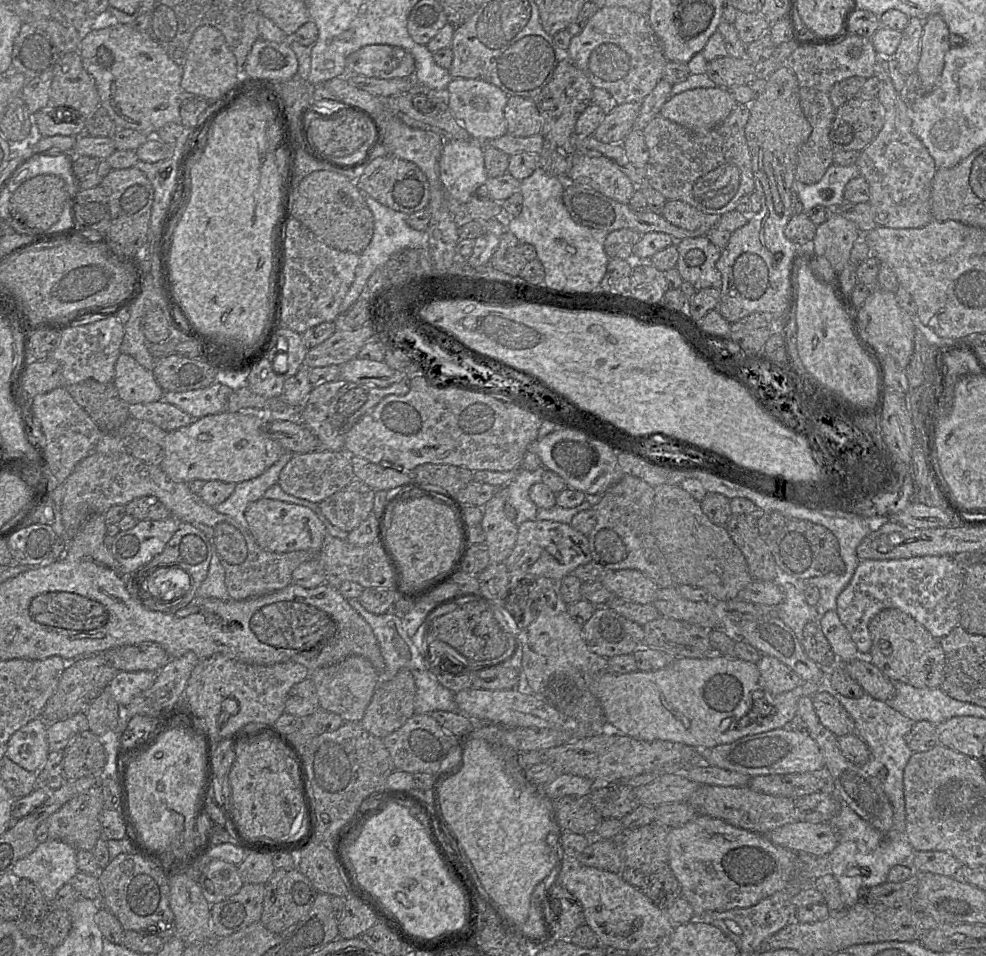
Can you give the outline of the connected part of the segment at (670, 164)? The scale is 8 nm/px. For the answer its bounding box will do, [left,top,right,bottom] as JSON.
[643,104,755,220]

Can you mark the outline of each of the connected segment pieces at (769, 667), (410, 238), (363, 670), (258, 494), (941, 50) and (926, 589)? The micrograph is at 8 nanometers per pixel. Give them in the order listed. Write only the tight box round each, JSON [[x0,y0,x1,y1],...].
[[756,655,802,694],[339,193,426,314],[310,656,381,722],[213,452,295,529],[916,14,950,93],[836,556,965,656]]

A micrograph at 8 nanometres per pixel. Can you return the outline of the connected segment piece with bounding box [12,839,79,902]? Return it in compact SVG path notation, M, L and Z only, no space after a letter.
M48 839L18 860L12 869L14 879L27 878L35 883L47 901L51 902L58 890L78 873L77 849L58 840Z

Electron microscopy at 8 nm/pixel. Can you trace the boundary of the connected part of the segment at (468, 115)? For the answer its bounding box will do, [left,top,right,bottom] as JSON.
[444,78,509,141]

